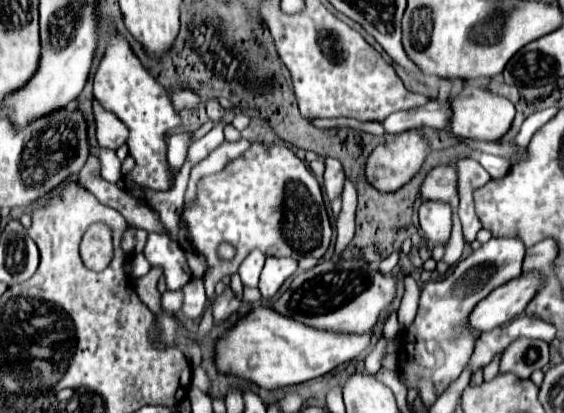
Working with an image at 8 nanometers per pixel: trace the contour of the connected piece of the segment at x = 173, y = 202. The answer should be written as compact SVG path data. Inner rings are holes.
M182 169L182 171L184 173L178 173L178 177L176 177L176 185L166 193L154 193L154 191L140 189L146 195L150 207L158 213L162 225L166 227L168 237L172 237L174 241L178 241L180 209L184 205L184 193L186 193L188 179L190 179L190 175L186 175L186 169Z

